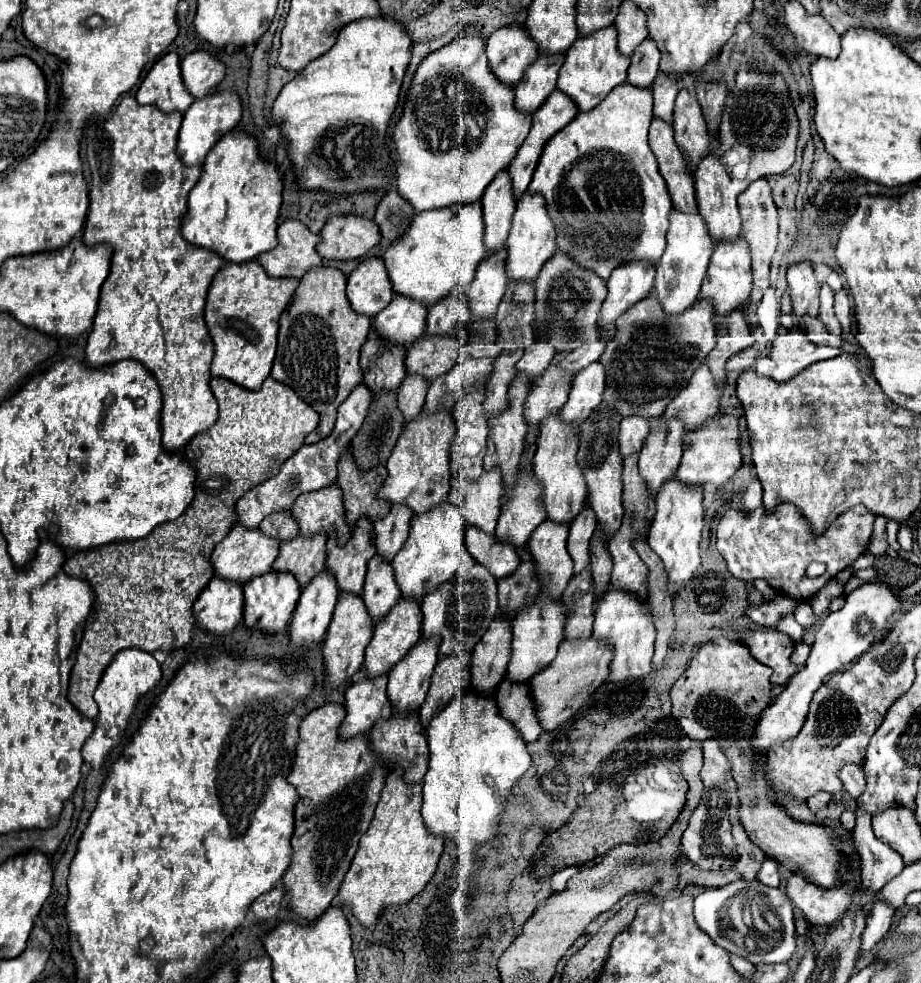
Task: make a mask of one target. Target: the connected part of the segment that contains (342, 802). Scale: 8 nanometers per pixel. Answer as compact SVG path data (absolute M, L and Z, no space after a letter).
M325 704L317 710L311 710L299 724L299 742L295 748L295 758L287 782L297 788L299 802L293 810L295 814L295 832L291 836L291 866L281 878L281 886L289 896L289 910L293 910L305 922L315 922L329 908L331 900L337 896L339 886L349 870L349 864L357 852L361 834L369 828L373 820L373 810L379 802L379 794L385 784L385 770L377 766L377 758L369 754L365 746L365 734L355 736L353 740L339 740L337 728L345 718L345 708L341 704Z

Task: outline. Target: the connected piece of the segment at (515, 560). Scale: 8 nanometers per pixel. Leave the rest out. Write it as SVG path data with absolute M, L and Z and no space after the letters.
M467 526L465 544L469 548L469 554L481 566L485 566L495 580L511 576L521 564L521 558L517 550L513 550L513 546L497 546L497 538L489 538L481 534L481 530L473 530L471 526Z

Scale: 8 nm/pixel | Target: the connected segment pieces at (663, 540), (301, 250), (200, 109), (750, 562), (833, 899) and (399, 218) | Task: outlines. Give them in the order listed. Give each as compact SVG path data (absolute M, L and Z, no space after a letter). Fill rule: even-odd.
M675 478L667 482L657 494L657 514L649 528L647 542L663 562L663 568L669 576L667 590L671 596L677 596L677 590L683 590L685 584L693 578L693 574L701 566L701 556L699 556L699 542L703 530L701 500L703 500L703 490L689 490L687 486L681 486L681 482L677 482Z
M291 218L279 226L279 244L269 254L261 254L257 262L271 278L301 278L307 270L323 264L317 254L319 236L303 222Z
M217 92L209 94L203 100L195 100L189 110L183 114L183 124L179 130L177 156L185 166L203 166L207 154L217 144L217 140L231 132L241 120L241 102L235 92Z
M781 504L773 514L763 508L747 514L731 508L725 512L717 526L717 550L737 580L747 584L765 580L777 592L795 600L805 600L819 592L829 578L849 568L851 562L867 550L873 520L875 514L871 514L865 506L853 506L839 514L821 536L814 536L809 524L793 504ZM811 562L823 562L827 572L819 578L809 578L805 570Z
M847 870L845 882L841 888L833 890L823 890L813 882L807 882L801 876L791 876L787 880L787 896L799 910L805 914L807 922L813 926L831 926L841 918L841 914L851 906L851 896L853 896L853 886L851 882L855 880L853 872Z
M397 190L385 194L375 214L375 222L381 228L383 238L389 242L393 242L393 238L409 226L409 218L413 218L413 210L409 210L409 204L397 194Z

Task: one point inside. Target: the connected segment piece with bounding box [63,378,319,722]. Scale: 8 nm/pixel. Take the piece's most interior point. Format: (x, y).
(144, 589)

